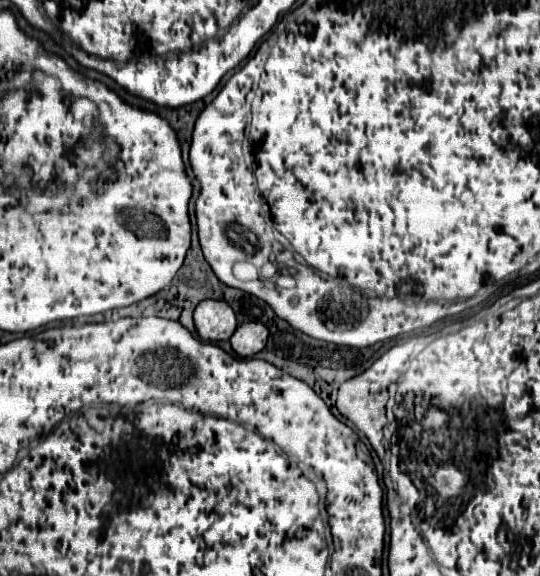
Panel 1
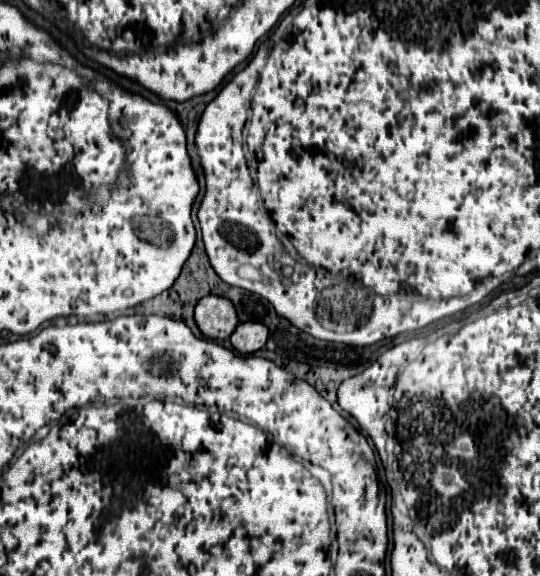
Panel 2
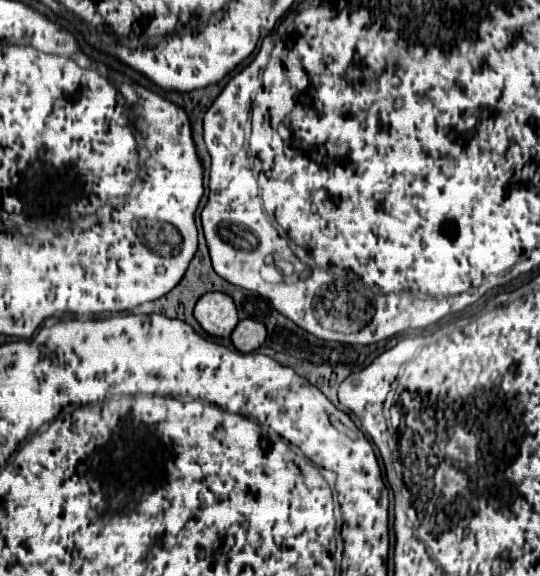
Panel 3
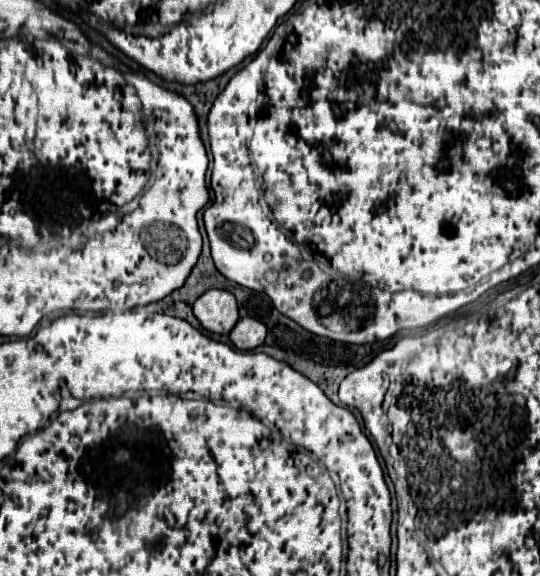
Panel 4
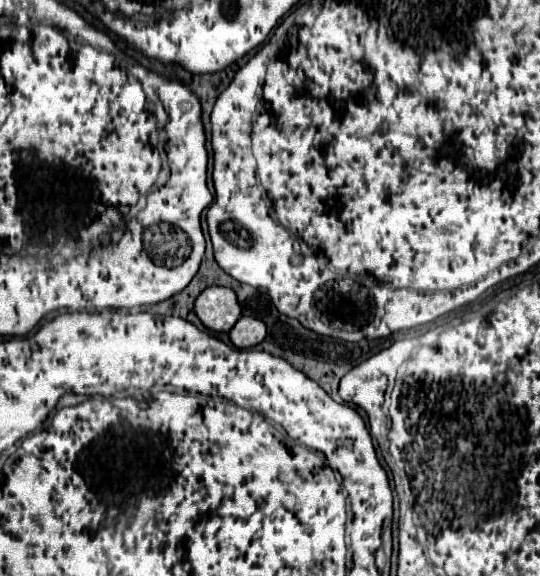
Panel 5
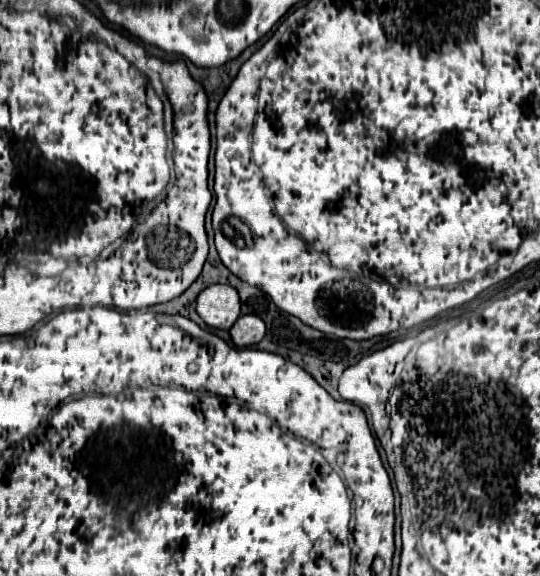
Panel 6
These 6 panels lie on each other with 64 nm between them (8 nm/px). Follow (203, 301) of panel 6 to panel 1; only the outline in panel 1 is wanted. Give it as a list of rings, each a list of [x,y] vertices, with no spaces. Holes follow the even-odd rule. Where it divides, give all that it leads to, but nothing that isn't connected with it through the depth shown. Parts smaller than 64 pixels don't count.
[[[204,300],[194,310],[194,324],[202,340],[222,342],[236,330],[236,316],[232,308],[220,300]]]

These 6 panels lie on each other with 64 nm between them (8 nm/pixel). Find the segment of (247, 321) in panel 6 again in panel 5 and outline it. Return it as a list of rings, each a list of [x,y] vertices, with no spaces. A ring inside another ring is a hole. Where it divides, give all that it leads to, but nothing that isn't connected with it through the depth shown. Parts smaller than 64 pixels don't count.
[[[242,316],[230,330],[230,340],[236,348],[252,348],[266,338],[266,326],[262,320]]]

